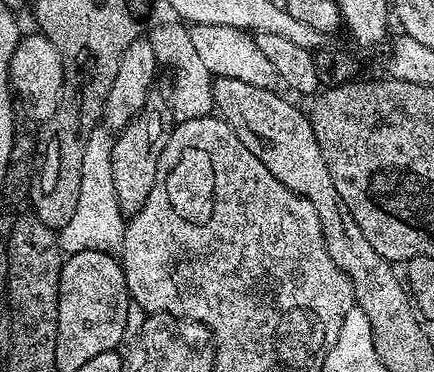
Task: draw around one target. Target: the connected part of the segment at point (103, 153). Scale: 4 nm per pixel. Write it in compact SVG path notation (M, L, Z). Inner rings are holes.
M97 126L85 142L85 154L81 158L81 194L77 194L77 211L73 218L58 229L59 249L67 256L85 250L111 250L123 243L125 214L119 209L117 190L113 190L111 173L111 146L113 136L106 127Z

